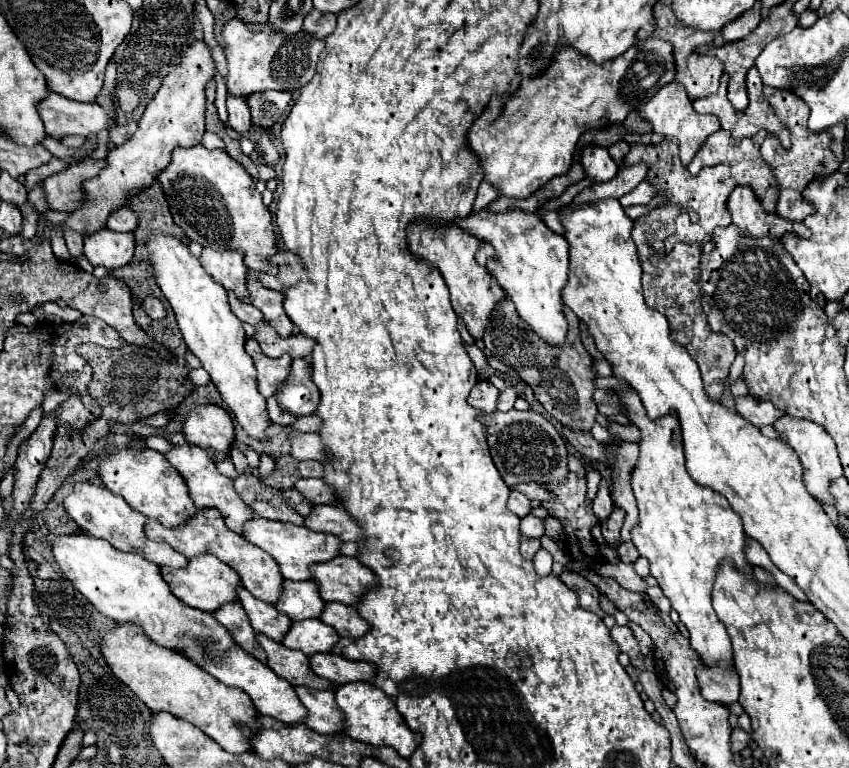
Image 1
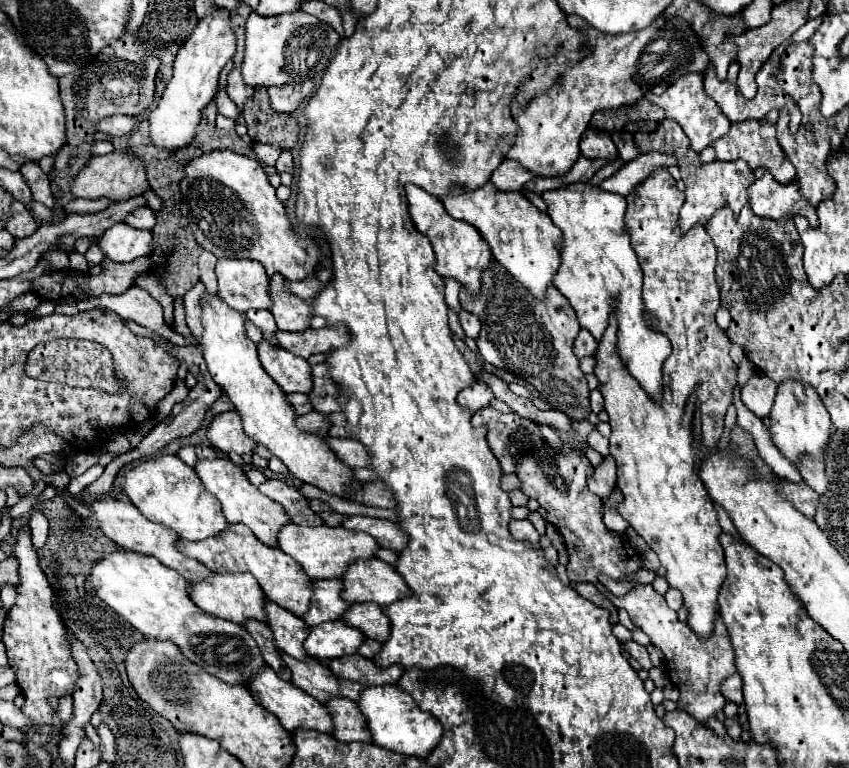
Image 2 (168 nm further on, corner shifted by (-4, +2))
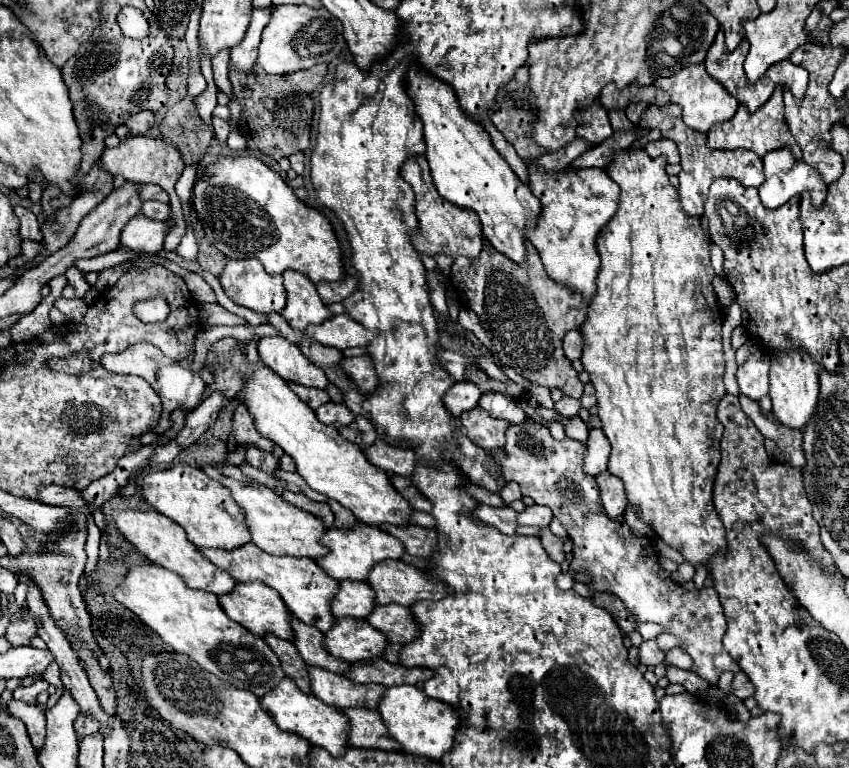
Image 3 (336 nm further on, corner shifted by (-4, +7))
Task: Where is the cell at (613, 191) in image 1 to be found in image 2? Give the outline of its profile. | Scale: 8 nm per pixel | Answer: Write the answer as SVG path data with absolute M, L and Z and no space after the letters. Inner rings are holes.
M660 152L640 154L636 160L624 164L614 176L604 180L600 184L600 188L620 194L620 196L628 196L636 186L640 186L660 166L664 166L664 168L674 166L674 156L666 156Z

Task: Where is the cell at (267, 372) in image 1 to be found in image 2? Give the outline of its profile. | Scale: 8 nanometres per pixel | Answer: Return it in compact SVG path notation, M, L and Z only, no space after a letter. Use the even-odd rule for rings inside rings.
M260 340L258 342L258 356L260 356L260 364L264 366L266 374L286 392L310 392L310 364L280 348L280 346L272 346L268 340Z

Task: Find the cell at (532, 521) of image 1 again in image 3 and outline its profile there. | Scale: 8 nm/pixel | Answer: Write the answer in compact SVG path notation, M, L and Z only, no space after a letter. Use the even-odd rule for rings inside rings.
M542 505L526 507L522 513L518 513L518 525L534 525L534 527L548 527L552 521L552 511Z

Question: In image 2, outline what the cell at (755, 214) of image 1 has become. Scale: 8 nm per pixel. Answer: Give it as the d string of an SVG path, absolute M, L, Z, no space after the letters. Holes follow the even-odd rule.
M754 170L754 182L748 186L748 204L760 218L780 220L800 214L810 222L812 228L818 226L816 208L798 194L796 182L790 182L790 186L782 186L774 182L774 178L770 178L768 170Z

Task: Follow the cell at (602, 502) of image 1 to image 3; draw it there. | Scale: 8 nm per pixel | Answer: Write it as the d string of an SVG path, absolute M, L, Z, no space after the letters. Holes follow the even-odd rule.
M590 429L588 441L586 441L586 457L584 457L584 473L586 475L598 475L606 471L610 455L610 443L602 429Z

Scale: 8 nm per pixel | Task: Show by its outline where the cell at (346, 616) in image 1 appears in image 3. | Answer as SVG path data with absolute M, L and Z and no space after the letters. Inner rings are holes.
M390 603L380 605L368 617L368 623L382 631L388 643L410 643L420 635L420 625L414 621L408 607Z

